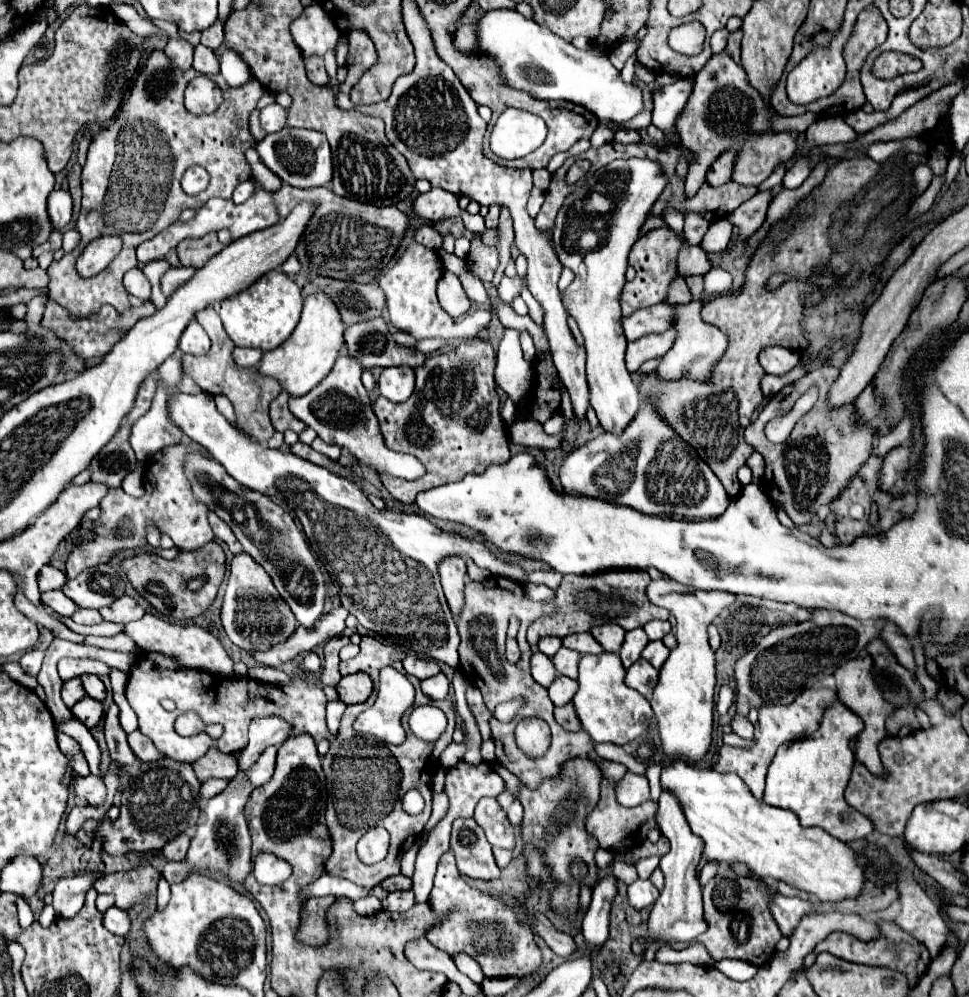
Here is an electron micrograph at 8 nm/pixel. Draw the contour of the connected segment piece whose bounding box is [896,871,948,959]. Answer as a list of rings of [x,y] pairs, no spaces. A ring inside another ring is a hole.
[[[906,871],[898,873],[898,891],[902,903],[902,909],[896,917],[898,927],[924,943],[932,959],[938,957],[948,937],[948,925],[940,917],[936,901],[926,891],[922,891],[914,877]]]

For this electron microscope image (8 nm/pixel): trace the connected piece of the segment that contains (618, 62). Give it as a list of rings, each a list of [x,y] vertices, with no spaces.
[[[624,41],[624,43],[618,43],[616,47],[612,47],[612,51],[608,53],[608,59],[612,61],[614,67],[622,69],[624,67],[624,61],[636,51],[638,47],[638,41]]]

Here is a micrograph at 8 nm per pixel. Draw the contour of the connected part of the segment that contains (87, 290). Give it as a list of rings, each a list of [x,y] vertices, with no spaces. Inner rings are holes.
[[[154,51],[122,103],[120,113],[90,143],[82,169],[82,209],[76,221],[76,229],[82,235],[80,245],[86,249],[98,237],[118,235],[122,239],[122,251],[102,273],[88,279],[76,271],[76,261],[82,251],[72,251],[60,261],[52,261],[48,267],[50,297],[66,307],[70,315],[98,313],[98,307],[104,303],[126,311],[130,303],[122,277],[128,269],[138,267],[136,247],[142,241],[154,239],[184,209],[200,209],[210,197],[230,199],[236,185],[250,179],[250,167],[244,159],[244,149],[254,145],[254,137],[248,131],[248,115],[262,97],[264,87],[258,79],[242,87],[230,87],[218,75],[218,85],[224,93],[222,105],[210,115],[194,115],[184,107],[184,89],[198,75],[194,69],[186,71],[186,75],[174,71],[166,55]],[[192,165],[200,165],[210,173],[208,189],[194,197],[186,195],[180,185],[184,171]]]

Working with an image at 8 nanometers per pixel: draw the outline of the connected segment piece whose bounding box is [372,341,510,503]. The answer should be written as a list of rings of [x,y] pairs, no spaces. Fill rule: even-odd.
[[[480,341],[474,345],[458,345],[450,353],[440,353],[430,359],[422,367],[416,367],[416,389],[412,397],[404,403],[392,403],[386,397],[378,397],[374,407],[374,413],[380,421],[380,431],[386,439],[386,445],[392,451],[410,453],[420,459],[420,463],[426,467],[426,475],[418,481],[402,481],[402,479],[390,479],[380,475],[384,487],[390,491],[390,495],[402,503],[414,503],[416,495],[420,491],[428,491],[446,483],[454,483],[462,479],[468,473],[482,473],[492,463],[504,463],[510,459],[510,447],[508,447],[508,433],[504,431],[504,421],[500,417],[500,395],[496,395],[496,383],[494,383],[494,367],[496,367],[496,353],[490,343]]]

